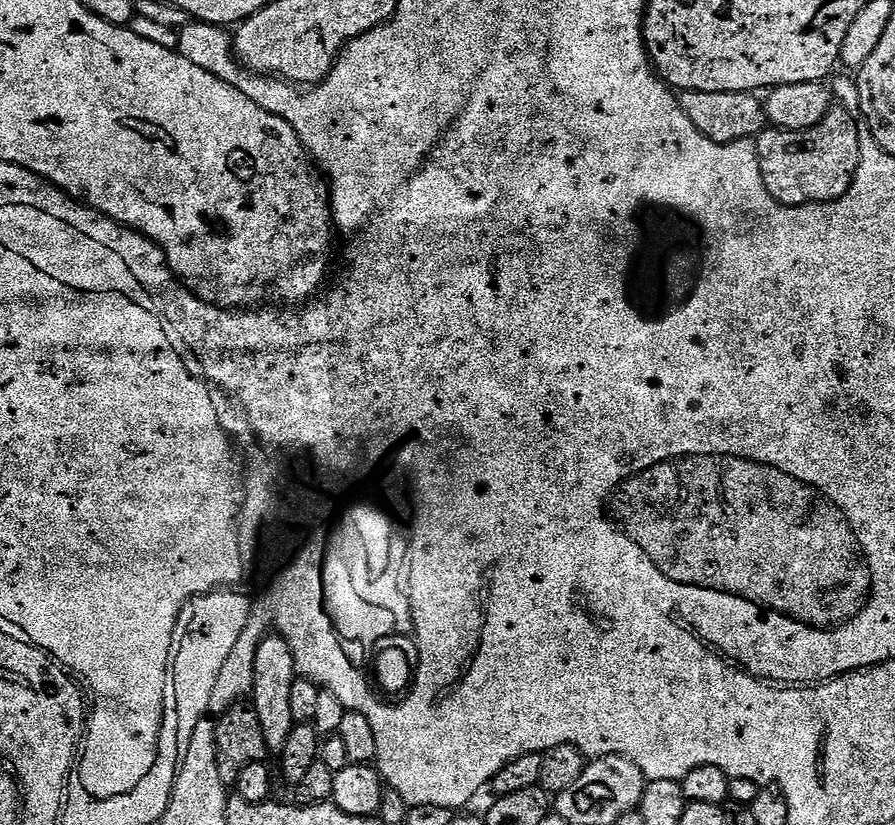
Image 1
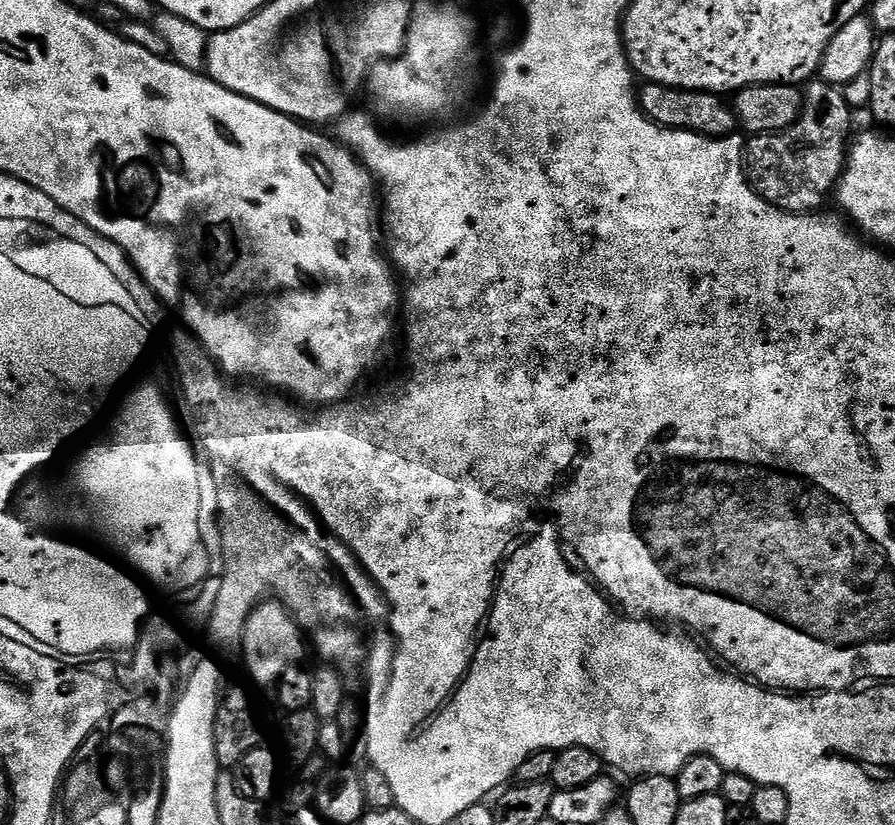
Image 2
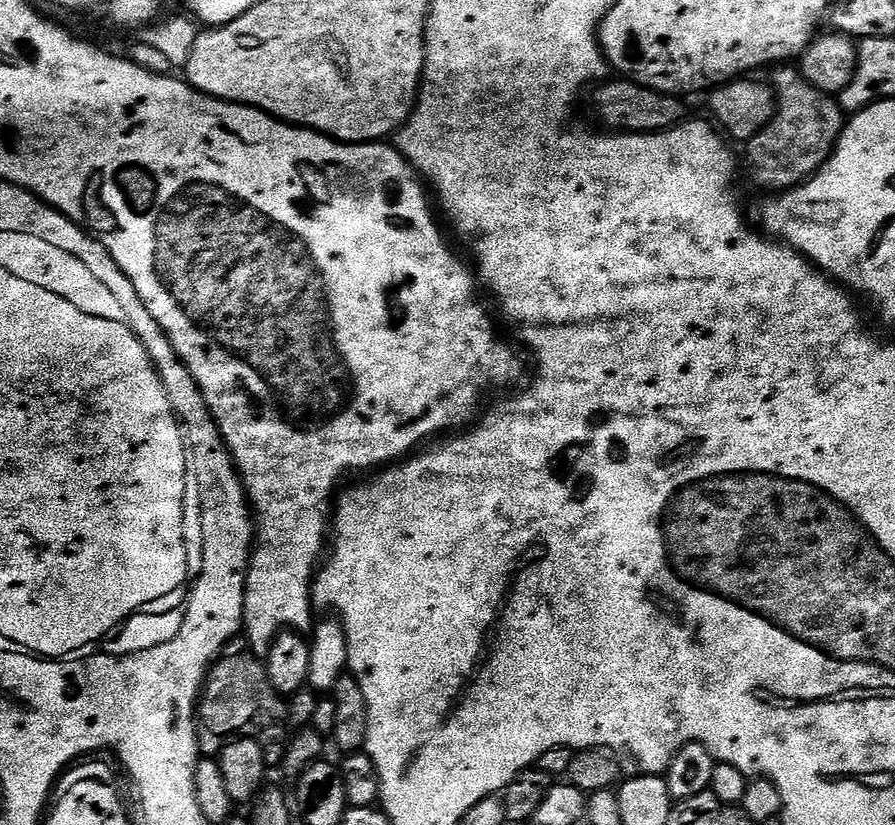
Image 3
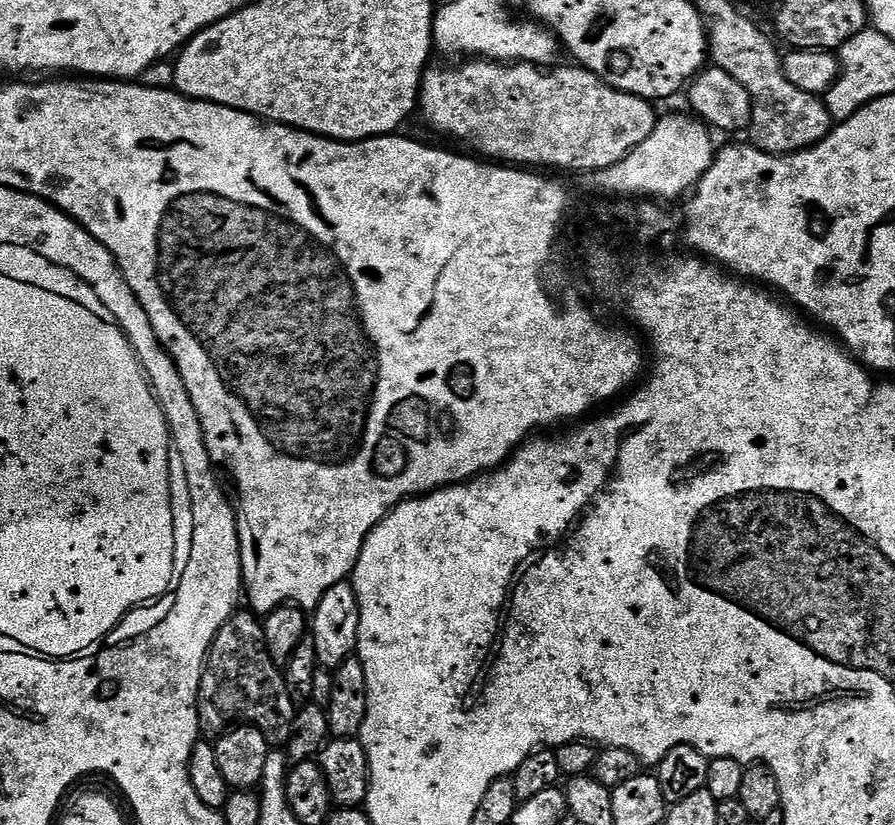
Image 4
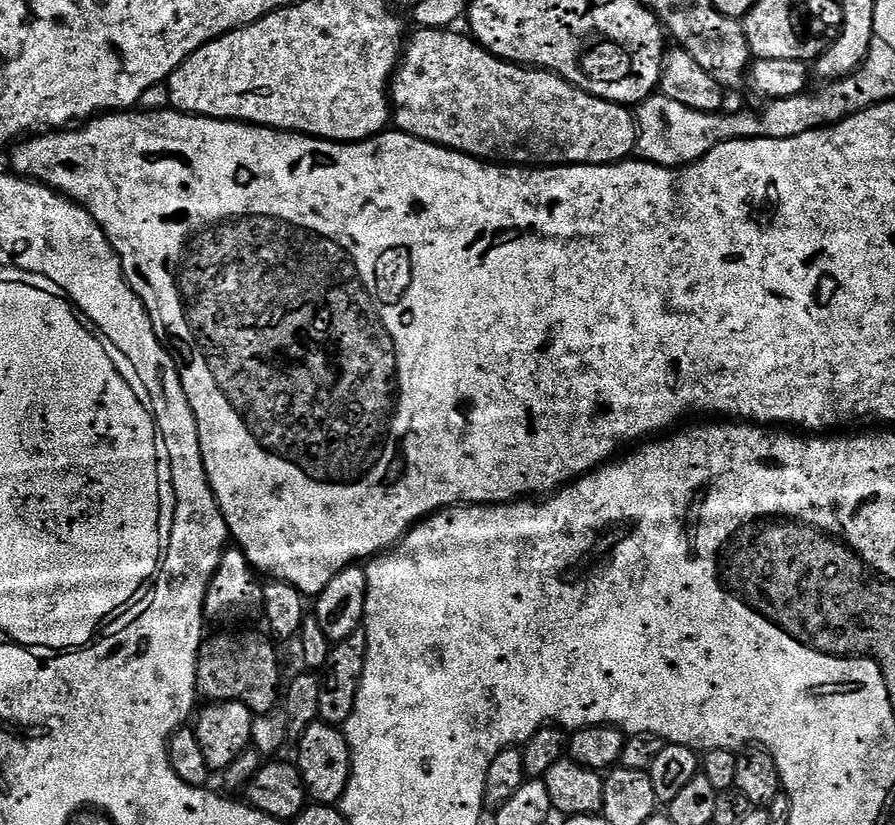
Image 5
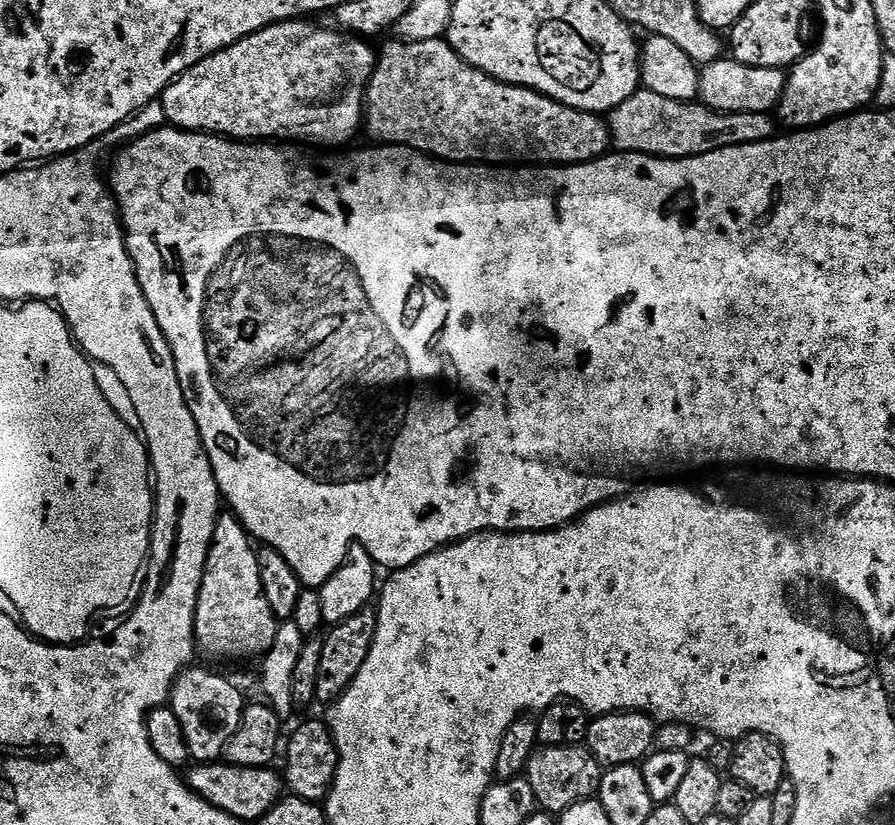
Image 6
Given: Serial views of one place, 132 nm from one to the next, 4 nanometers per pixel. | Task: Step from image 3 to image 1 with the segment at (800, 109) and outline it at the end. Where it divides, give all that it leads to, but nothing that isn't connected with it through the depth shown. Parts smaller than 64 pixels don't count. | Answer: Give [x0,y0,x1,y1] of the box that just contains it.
[754,106,862,208]

